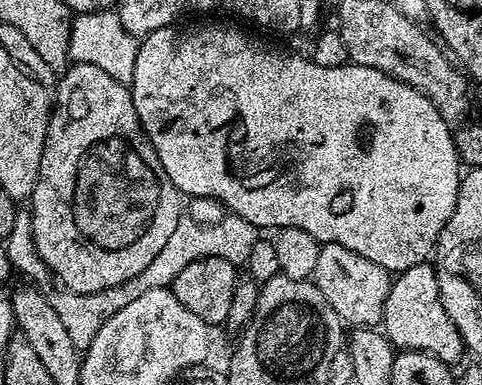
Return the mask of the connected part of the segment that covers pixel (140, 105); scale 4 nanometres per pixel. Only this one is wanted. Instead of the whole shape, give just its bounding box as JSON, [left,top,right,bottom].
[128,24,460,275]

